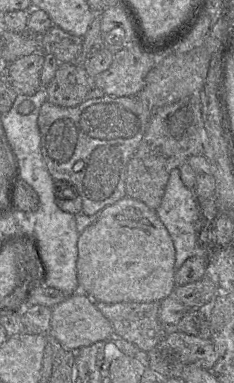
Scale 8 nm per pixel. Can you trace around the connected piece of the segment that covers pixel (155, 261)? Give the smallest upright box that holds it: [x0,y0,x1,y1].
[77,196,176,304]

